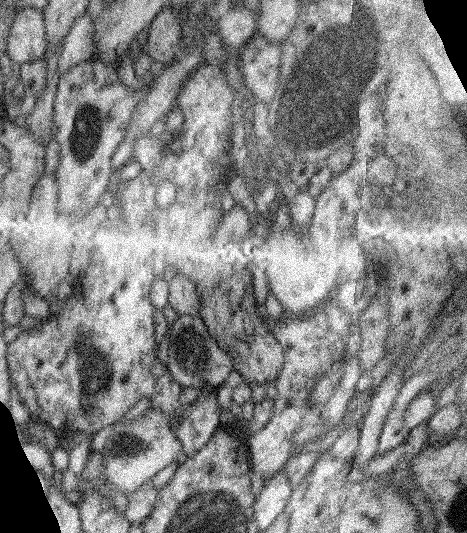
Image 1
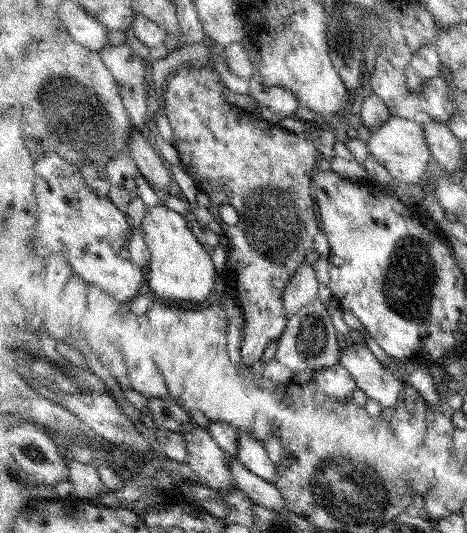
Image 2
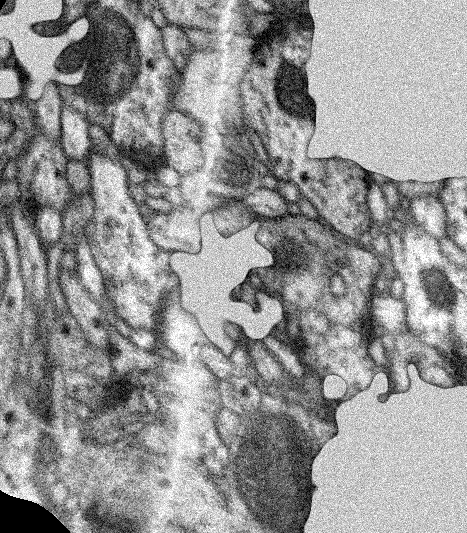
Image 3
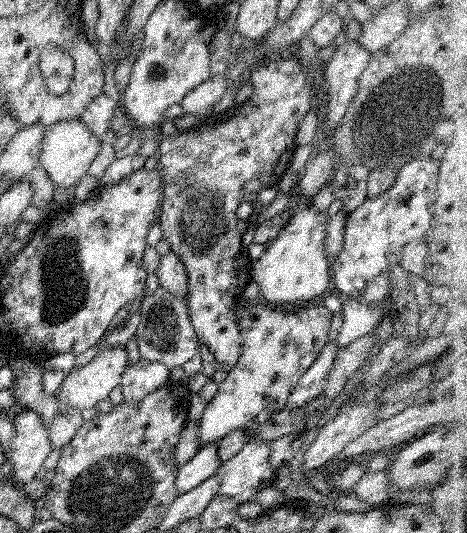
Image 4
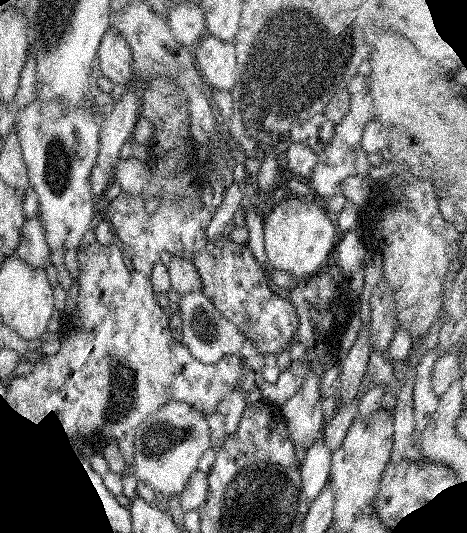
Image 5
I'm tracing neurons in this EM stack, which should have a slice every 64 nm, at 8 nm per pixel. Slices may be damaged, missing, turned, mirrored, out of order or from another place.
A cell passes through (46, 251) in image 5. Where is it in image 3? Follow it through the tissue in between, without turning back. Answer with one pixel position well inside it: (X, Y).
(428, 213)

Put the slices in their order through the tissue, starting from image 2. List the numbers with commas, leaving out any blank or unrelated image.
2, 4, 3, 1, 5

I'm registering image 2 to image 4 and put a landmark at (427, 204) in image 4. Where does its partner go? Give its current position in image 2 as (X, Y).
(47, 208)

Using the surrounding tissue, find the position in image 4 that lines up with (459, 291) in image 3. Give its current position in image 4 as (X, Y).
(148, 57)

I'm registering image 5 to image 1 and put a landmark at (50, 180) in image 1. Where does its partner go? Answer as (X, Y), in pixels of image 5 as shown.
(34, 215)

